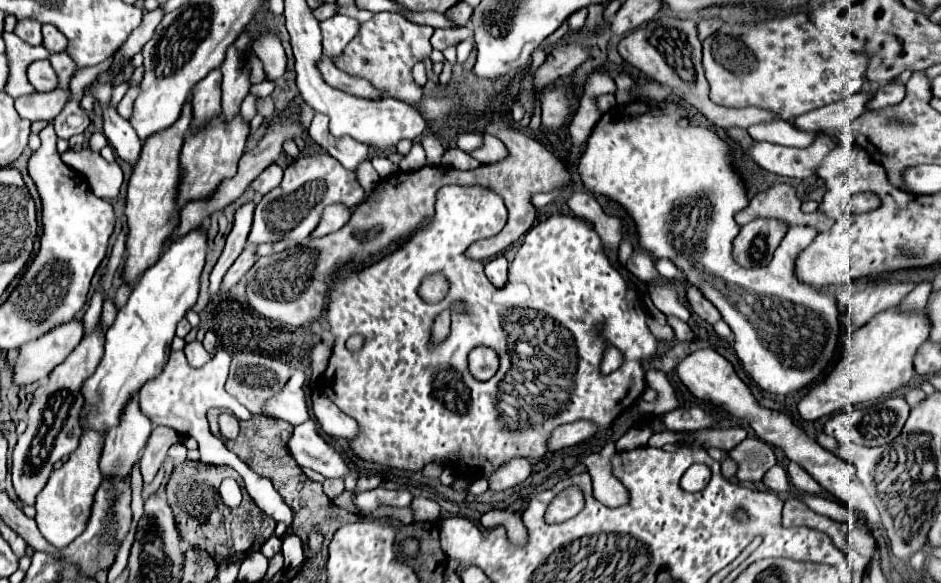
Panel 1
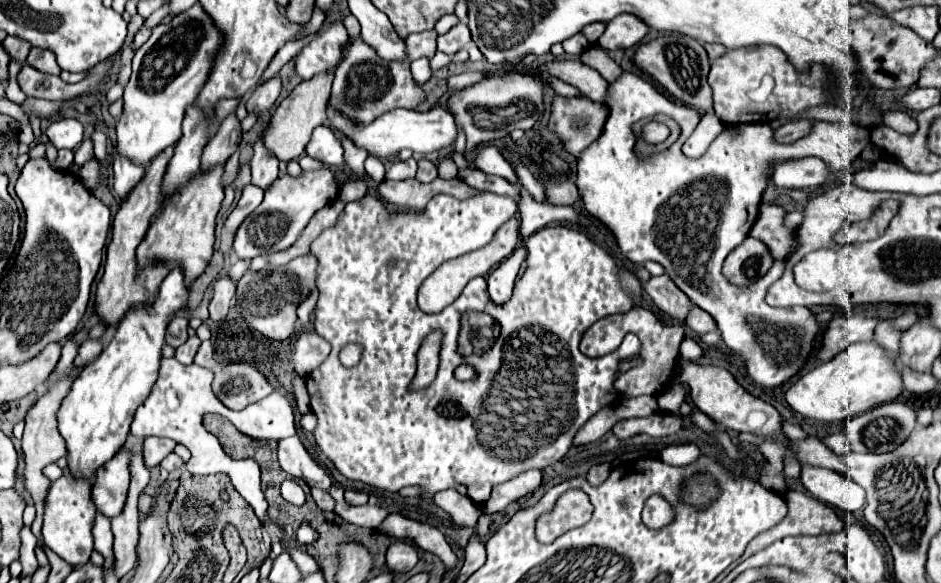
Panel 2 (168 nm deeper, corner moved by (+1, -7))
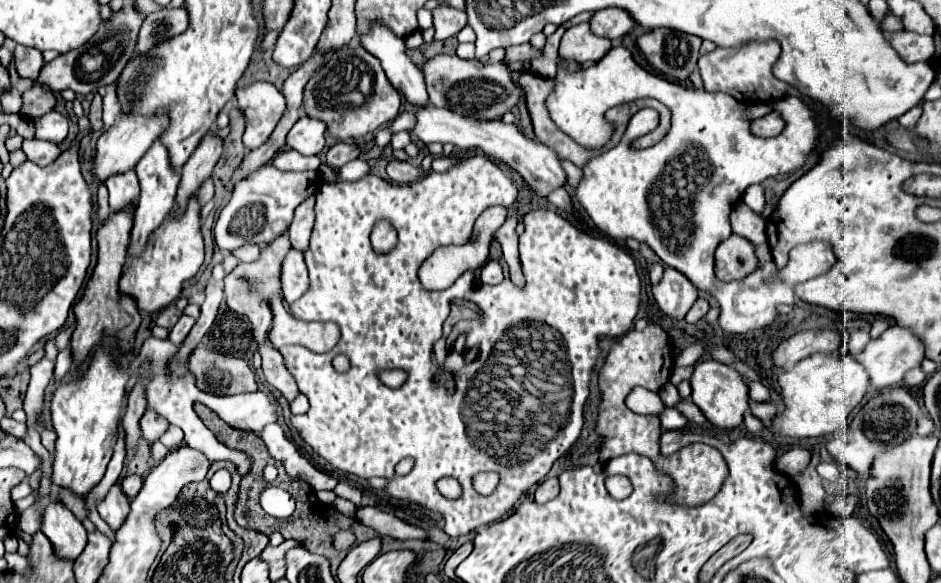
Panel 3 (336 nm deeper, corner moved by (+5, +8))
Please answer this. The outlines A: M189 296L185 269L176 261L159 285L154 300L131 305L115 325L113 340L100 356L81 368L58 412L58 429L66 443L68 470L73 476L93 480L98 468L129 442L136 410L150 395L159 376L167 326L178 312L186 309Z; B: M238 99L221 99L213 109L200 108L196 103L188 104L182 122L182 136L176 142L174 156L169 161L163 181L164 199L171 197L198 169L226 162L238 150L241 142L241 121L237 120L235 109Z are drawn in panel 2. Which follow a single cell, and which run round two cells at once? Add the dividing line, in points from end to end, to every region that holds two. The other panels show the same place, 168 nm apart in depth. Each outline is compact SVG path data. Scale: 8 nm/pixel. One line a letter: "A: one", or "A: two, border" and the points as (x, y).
A: one
B: two, border (233, 113), (229, 113), (220, 122), (216, 131), (204, 146), (200, 158), (201, 168)

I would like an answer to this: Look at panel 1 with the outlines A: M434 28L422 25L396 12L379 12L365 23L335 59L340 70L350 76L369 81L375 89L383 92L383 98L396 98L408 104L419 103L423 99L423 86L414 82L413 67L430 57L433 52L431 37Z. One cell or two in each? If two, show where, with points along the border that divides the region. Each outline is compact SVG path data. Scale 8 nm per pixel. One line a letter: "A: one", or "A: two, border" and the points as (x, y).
A: one

